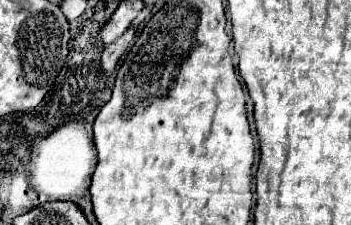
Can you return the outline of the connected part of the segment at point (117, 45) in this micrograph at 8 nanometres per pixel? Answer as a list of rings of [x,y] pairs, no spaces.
[[[128,28],[118,40],[114,40],[110,46],[106,46],[106,50],[104,50],[104,54],[102,54],[102,68],[104,68],[106,72],[112,72],[112,70],[116,68],[118,60],[120,60],[122,54],[126,52],[126,48],[128,48],[128,44],[132,42],[134,34],[136,34],[136,30],[134,30],[134,28]]]

